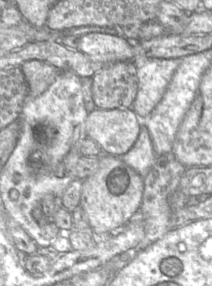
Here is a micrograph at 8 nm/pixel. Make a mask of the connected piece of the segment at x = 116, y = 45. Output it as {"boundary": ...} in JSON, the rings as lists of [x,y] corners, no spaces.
{"boundary":[[[89,33],[80,36],[78,50],[93,60],[104,63],[132,61],[134,57],[134,49],[128,39],[107,33]]]}

